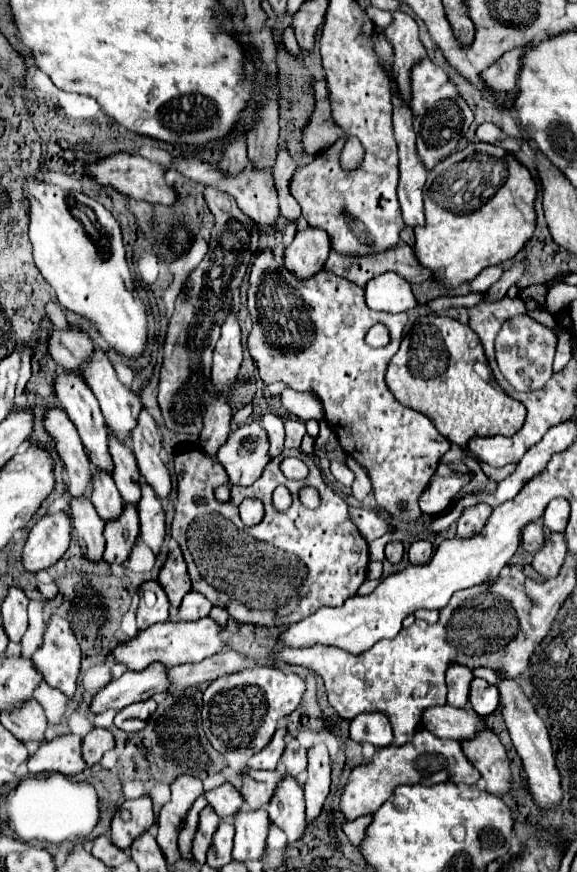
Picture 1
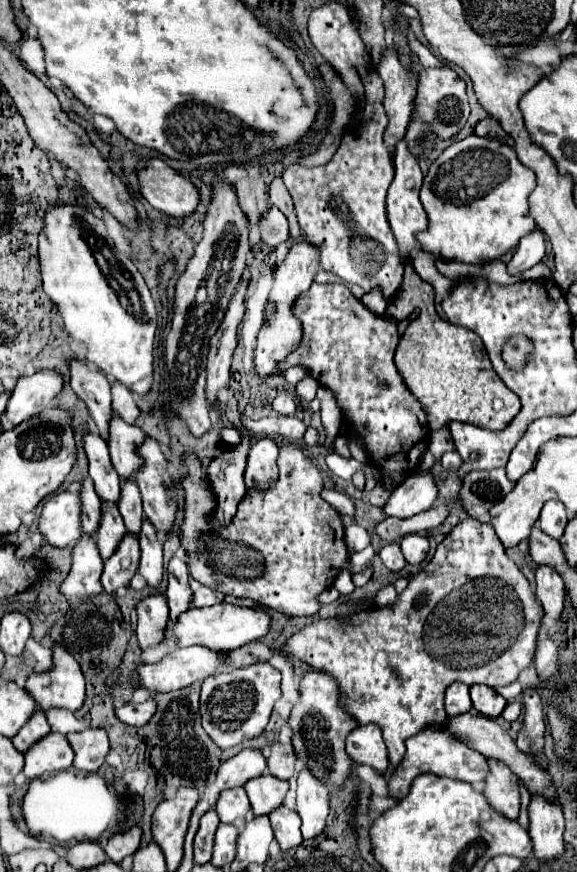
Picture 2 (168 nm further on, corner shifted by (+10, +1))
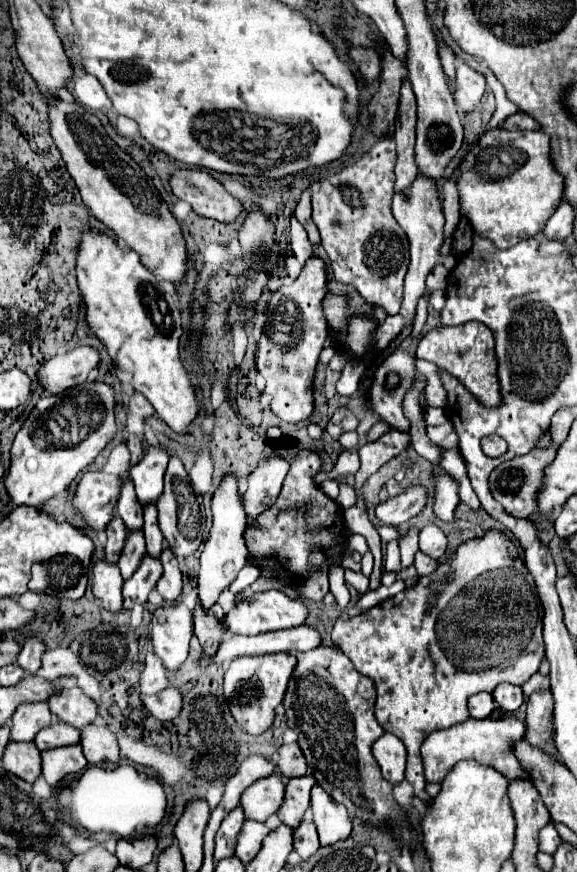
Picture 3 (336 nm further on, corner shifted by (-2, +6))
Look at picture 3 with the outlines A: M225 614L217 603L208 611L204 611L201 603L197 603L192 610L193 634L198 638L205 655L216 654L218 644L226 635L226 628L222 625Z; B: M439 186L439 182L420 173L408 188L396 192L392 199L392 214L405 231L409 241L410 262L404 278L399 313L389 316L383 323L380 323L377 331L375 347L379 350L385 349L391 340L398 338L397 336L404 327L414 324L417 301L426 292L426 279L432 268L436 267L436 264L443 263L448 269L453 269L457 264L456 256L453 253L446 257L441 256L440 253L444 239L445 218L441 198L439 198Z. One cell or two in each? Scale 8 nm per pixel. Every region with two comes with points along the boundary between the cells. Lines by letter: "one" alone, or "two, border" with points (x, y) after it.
A: one
B: one

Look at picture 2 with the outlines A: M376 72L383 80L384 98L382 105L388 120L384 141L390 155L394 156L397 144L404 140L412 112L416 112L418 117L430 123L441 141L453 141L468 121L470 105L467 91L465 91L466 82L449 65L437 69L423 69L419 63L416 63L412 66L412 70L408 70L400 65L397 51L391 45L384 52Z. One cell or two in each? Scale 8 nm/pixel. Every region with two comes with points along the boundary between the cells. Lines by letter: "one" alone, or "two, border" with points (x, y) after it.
A: two, border (423, 69), (416, 76), (417, 84), (413, 98), (414, 111)

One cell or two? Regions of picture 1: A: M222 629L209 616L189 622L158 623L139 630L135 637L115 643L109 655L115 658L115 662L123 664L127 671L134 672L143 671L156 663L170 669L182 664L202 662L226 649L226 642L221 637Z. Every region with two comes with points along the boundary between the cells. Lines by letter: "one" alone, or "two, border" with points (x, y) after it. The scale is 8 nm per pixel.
A: one

